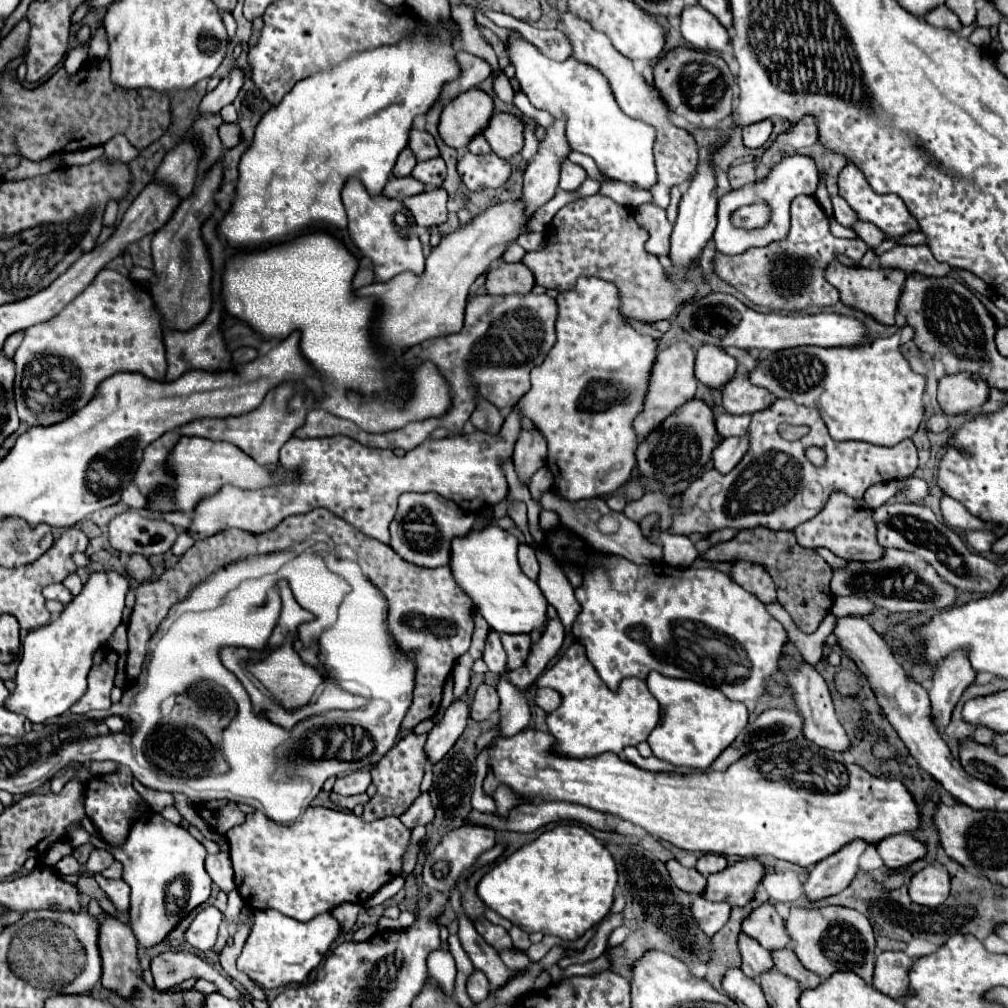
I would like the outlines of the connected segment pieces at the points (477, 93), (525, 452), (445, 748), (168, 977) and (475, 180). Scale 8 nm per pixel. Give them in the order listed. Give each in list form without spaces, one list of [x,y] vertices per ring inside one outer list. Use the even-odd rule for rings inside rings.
[[[470,89],[452,99],[440,115],[440,137],[454,149],[466,147],[480,135],[492,117],[492,97],[480,89]]]
[[[522,429],[514,447],[514,467],[518,477],[528,483],[528,479],[546,463],[546,439],[540,429]]]
[[[454,699],[452,705],[446,709],[444,717],[434,725],[434,729],[428,733],[424,753],[428,761],[434,765],[438,763],[456,743],[456,739],[462,735],[468,719],[468,701],[464,699]]]
[[[190,951],[162,953],[162,955],[152,959],[150,969],[152,969],[152,975],[154,975],[154,983],[156,983],[156,987],[160,991],[168,991],[170,987],[174,987],[174,985],[178,985],[178,983],[182,983],[186,979],[200,977],[200,979],[214,981],[222,995],[226,995],[230,999],[240,997],[238,989],[232,985],[230,979],[222,977],[204,959],[200,959],[196,953],[190,953]]]
[[[466,151],[456,169],[470,191],[498,189],[510,177],[510,163],[496,153],[472,155],[470,151]]]

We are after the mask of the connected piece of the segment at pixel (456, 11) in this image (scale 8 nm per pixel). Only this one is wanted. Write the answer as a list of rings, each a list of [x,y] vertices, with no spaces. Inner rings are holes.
[[[452,5],[450,7],[452,17],[458,21],[462,33],[460,33],[460,45],[464,45],[464,51],[470,51],[476,57],[486,59],[494,69],[498,69],[498,59],[490,43],[484,39],[480,25],[474,17],[474,11],[466,5]]]

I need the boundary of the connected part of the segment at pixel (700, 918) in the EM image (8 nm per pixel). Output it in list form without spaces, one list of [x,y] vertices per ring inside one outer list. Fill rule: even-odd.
[[[696,897],[692,903],[692,915],[708,937],[712,937],[716,931],[720,931],[726,925],[730,909],[732,907],[728,903],[714,903],[702,897]]]

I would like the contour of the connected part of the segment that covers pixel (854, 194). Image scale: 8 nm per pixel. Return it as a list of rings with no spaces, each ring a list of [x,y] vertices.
[[[852,165],[844,167],[844,171],[838,177],[838,187],[840,187],[840,195],[848,201],[848,205],[854,209],[854,213],[858,215],[860,221],[874,223],[886,235],[904,235],[904,231],[918,231],[916,221],[908,215],[908,209],[904,207],[904,203],[900,203],[900,197],[892,195],[892,193],[890,195],[874,193],[868,187],[862,171],[858,171],[856,167],[852,167]]]

